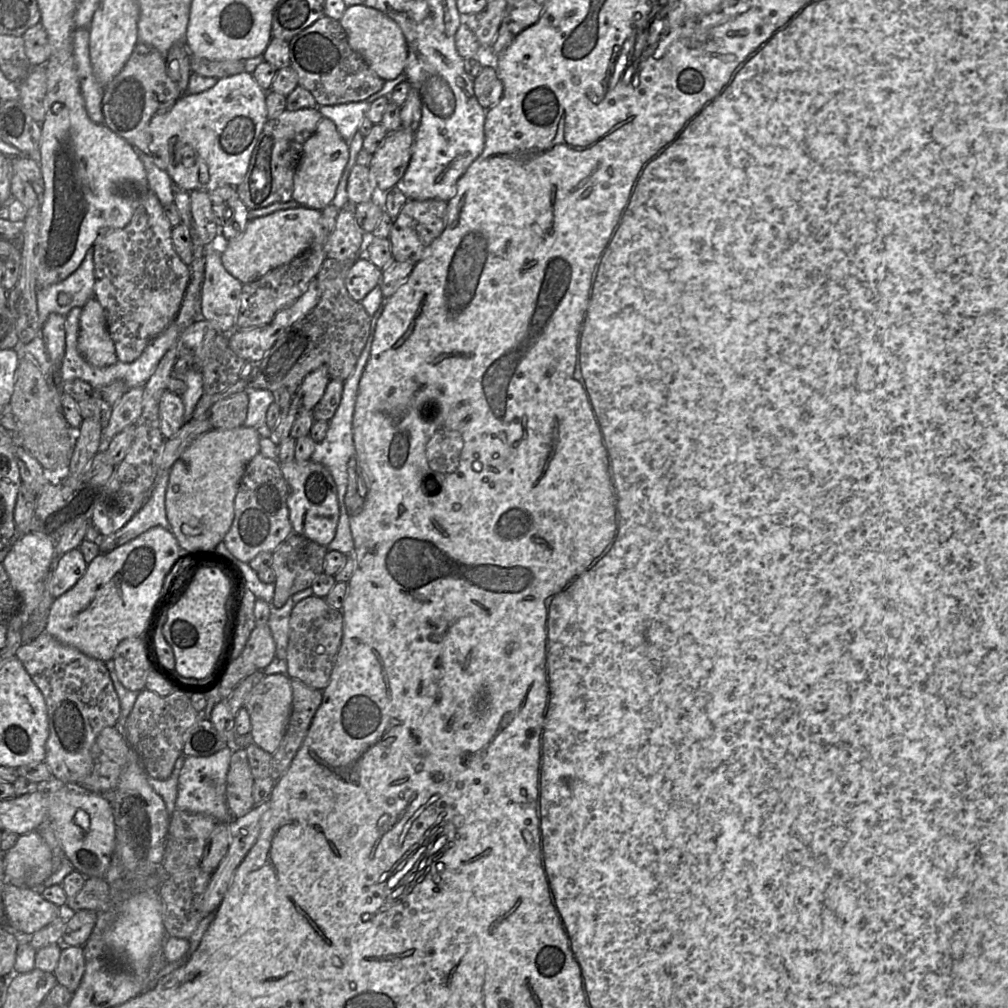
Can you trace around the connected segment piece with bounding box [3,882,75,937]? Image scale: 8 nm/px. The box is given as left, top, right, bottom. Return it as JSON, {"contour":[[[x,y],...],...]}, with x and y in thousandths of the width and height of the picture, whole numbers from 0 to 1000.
{"contour":[[[8,875],[3,880],[3,896],[8,920],[21,930],[30,930],[58,910],[65,911],[67,915],[67,912],[74,906],[67,899],[60,901],[47,894],[40,886],[40,883],[17,880]]]}

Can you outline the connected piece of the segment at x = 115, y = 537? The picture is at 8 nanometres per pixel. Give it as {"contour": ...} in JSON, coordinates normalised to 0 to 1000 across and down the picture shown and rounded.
{"contour":[[[166,466],[163,467],[160,473],[155,472],[154,480],[147,495],[124,522],[112,530],[100,534],[98,538],[100,549],[110,548],[155,522],[160,522],[171,528],[164,505],[168,469],[169,466]]]}

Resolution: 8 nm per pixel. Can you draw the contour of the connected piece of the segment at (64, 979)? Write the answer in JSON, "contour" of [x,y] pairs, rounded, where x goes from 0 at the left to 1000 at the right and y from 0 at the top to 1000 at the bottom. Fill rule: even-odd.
{"contour":[[[62,938],[56,961],[57,974],[73,985],[79,977],[84,964],[84,947],[82,938]]]}

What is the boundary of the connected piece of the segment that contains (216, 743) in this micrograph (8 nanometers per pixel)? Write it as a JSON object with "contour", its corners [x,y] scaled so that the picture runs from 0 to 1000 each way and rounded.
{"contour":[[[198,709],[197,714],[184,727],[182,748],[184,750],[205,751],[222,743],[227,738],[207,713]]]}

